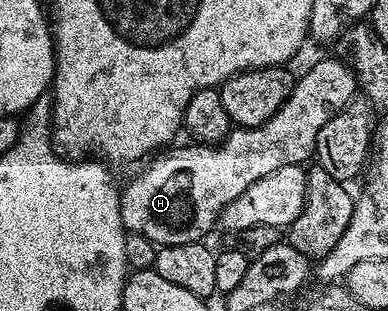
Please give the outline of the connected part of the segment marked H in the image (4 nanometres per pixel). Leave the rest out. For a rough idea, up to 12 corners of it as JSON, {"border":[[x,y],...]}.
{"border":[[316,61],[255,128],[155,155],[121,189],[122,225],[199,243],[252,182],[305,165],[358,91]]}

